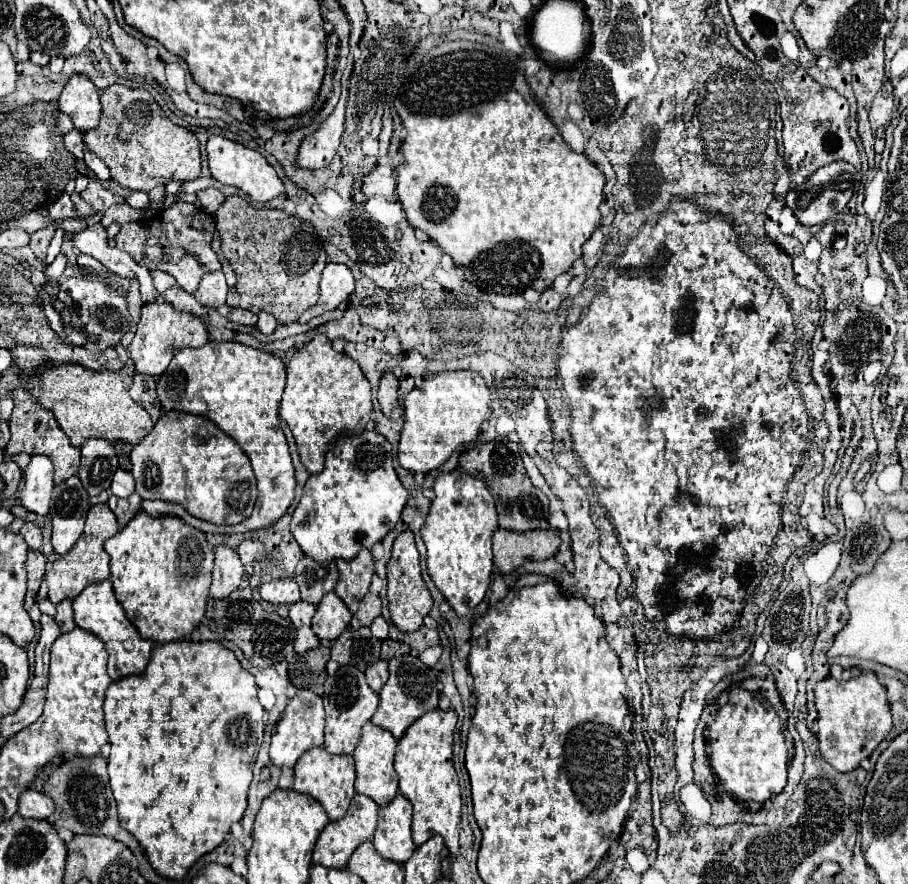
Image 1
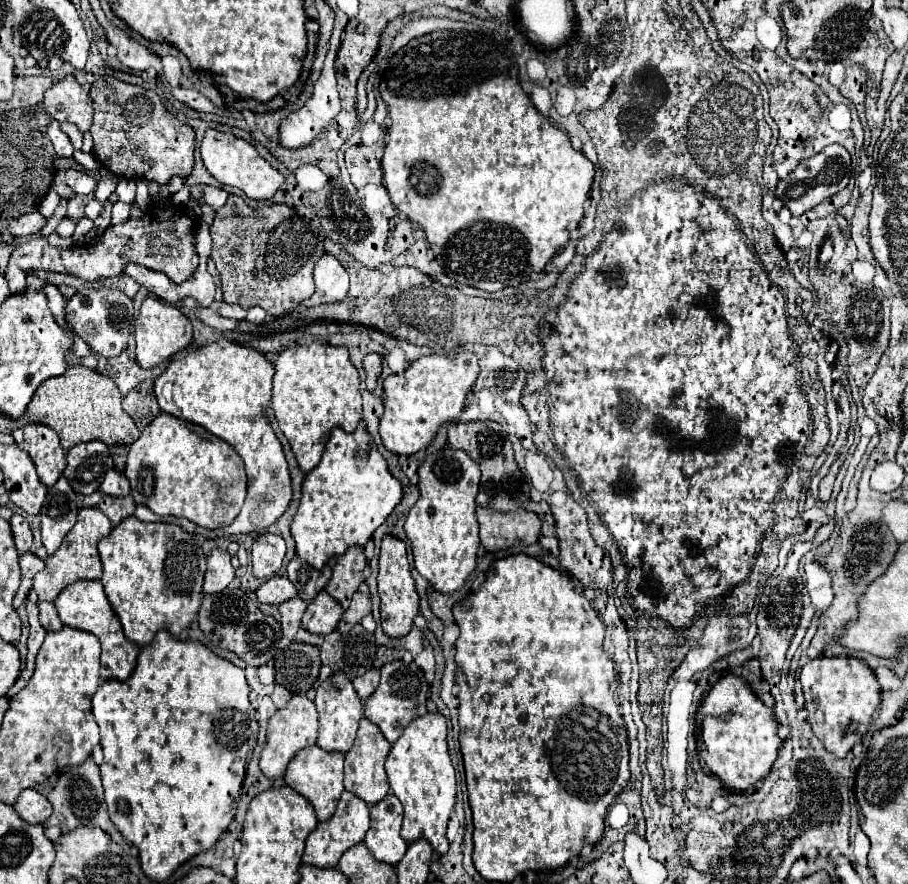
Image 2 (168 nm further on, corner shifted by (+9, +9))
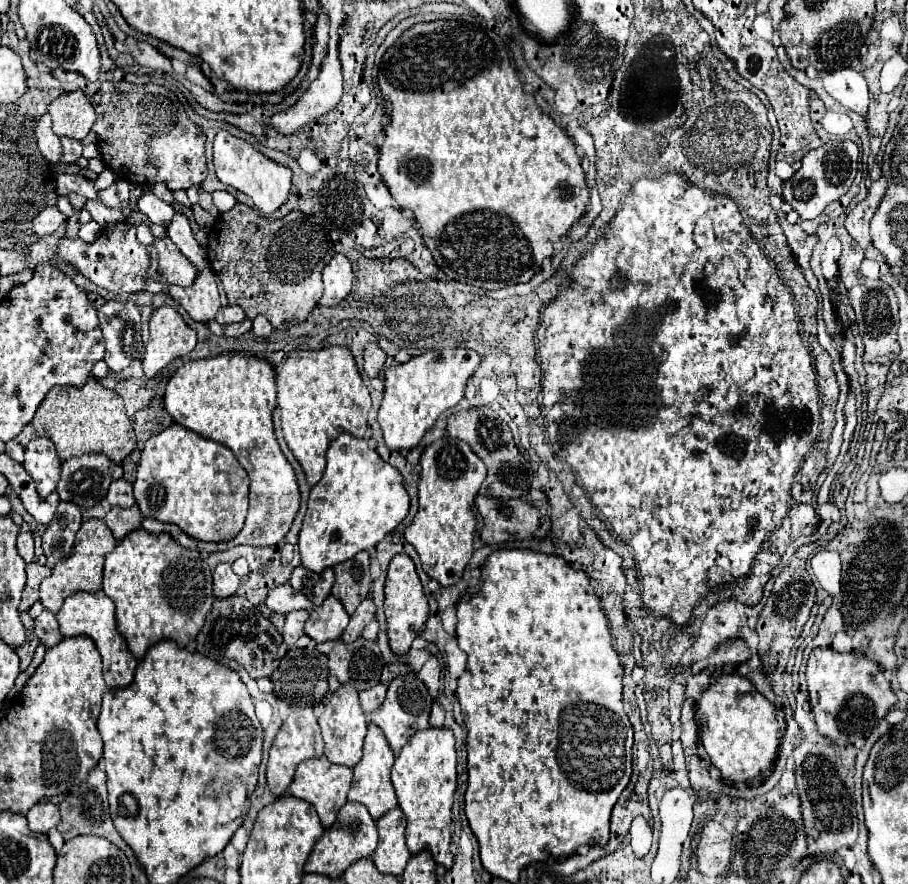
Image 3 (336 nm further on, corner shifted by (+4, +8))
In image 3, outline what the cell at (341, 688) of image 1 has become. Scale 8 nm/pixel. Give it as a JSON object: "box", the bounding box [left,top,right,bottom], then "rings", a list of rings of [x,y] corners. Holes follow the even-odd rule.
{"box":[319,684,367,768],"rings":[[[343,684],[335,694],[327,698],[325,710],[319,718],[319,726],[325,740],[325,758],[333,764],[353,768],[363,756],[363,738],[367,732],[367,716],[361,712],[357,690],[351,684]]]}

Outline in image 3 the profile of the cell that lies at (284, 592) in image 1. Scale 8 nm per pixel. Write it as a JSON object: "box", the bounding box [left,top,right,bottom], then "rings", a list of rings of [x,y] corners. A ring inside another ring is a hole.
{"box":[265,584,313,614],"rings":[[[281,584],[273,588],[265,600],[267,608],[279,614],[289,614],[295,610],[313,610],[313,604],[301,594],[291,588],[291,584]]]}

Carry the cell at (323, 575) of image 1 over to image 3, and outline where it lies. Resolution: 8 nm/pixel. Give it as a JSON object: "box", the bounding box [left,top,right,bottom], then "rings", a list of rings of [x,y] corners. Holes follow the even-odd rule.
{"box":[289,566,335,606],"rings":[[[303,566],[295,568],[291,574],[291,580],[289,580],[293,590],[305,594],[315,606],[323,604],[323,600],[331,594],[333,582],[335,582],[335,576],[333,576],[331,568],[323,574],[315,574],[315,572],[307,572]]]}

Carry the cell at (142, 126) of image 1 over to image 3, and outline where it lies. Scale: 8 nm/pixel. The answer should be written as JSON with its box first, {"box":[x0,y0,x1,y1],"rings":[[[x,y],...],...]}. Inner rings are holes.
{"box":[91,82,207,190],"rings":[[[103,82],[97,94],[91,96],[91,104],[97,112],[93,132],[99,136],[101,160],[119,178],[137,186],[163,182],[169,190],[189,190],[205,180],[207,136],[189,120],[183,104],[169,88],[157,84]]]}

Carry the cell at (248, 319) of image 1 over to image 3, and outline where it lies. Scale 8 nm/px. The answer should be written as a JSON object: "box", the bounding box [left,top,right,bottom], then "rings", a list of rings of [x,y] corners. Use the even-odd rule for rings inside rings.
{"box":[217,306,245,326],"rings":[[[227,306],[227,308],[221,308],[219,314],[217,314],[217,322],[219,322],[221,326],[241,322],[243,318],[245,318],[245,312],[243,312],[243,308],[239,308],[239,306]]]}

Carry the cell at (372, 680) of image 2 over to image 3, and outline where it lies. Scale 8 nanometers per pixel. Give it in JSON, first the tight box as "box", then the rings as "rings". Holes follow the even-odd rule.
{"box":[359,684,387,714],"rings":[[[377,684],[375,688],[369,688],[369,690],[363,690],[359,692],[359,700],[361,700],[361,708],[365,714],[371,714],[373,710],[377,710],[383,700],[385,700],[385,692],[387,692],[387,686],[385,684]]]}

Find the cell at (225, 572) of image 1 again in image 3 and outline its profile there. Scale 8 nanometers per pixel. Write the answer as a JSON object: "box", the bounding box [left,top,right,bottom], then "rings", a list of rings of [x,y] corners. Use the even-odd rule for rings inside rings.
{"box":[213,564,239,598],"rings":[[[219,564],[213,572],[213,594],[217,598],[235,596],[239,586],[239,576],[231,570],[231,564]]]}

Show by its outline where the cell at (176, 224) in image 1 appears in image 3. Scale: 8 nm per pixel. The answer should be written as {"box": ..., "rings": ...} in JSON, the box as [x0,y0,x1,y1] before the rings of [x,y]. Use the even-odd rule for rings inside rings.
{"box":[59,222,197,294],"rings":[[[125,222],[105,228],[93,244],[87,244],[81,238],[61,240],[59,256],[61,260],[81,270],[83,276],[87,276],[91,282],[115,294],[135,294],[141,290],[163,292],[171,284],[191,286],[197,278],[195,266],[179,252],[179,248],[169,238],[157,238],[153,246],[141,246],[135,238],[135,226]]]}

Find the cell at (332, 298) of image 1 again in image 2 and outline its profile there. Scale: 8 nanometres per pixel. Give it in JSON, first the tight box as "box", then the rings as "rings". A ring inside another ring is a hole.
{"box":[304,255,348,307],"rings":[[[322,255],[314,267],[316,291],[306,299],[304,307],[316,307],[324,303],[342,301],[348,293],[348,273],[334,255]]]}

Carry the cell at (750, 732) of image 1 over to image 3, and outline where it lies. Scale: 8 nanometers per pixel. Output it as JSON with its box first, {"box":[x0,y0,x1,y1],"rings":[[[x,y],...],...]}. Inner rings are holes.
{"box":[697,674,781,782],"rings":[[[721,674],[697,700],[697,716],[701,718],[701,742],[713,766],[719,768],[721,778],[727,782],[751,782],[751,778],[765,776],[773,770],[777,760],[781,730],[775,718],[775,706],[757,692],[757,688],[739,674]]]}

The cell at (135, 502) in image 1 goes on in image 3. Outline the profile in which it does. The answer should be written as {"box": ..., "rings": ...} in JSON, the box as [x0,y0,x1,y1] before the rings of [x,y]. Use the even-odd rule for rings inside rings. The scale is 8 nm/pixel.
{"box":[105,504,143,540],"rings":[[[137,504],[131,508],[111,508],[109,514],[105,516],[105,524],[113,532],[115,540],[123,540],[129,532],[141,528],[141,520],[143,520],[143,516],[141,516]]]}

